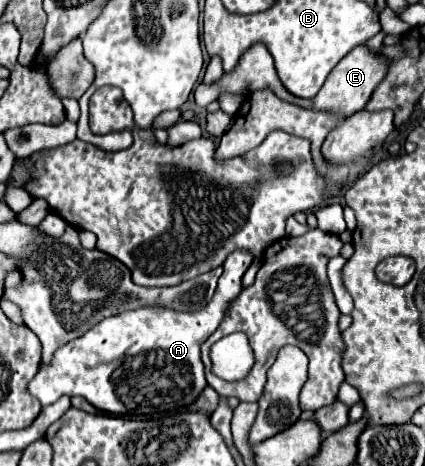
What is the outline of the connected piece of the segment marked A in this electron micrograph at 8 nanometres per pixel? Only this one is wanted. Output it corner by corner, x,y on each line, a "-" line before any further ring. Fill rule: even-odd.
236,249
236,253
228,255
228,259
223,264
223,274
218,280
214,299
204,309
176,311
164,305
148,305
148,307
124,311
120,315
112,315
100,321
82,337
72,339
68,345
62,345
52,355
52,361
48,365
40,365
36,377
28,385
28,391
34,397
38,397
42,405
50,405
58,401
62,395
68,395
68,397
80,395
86,401
90,401
96,409
112,415
158,417
164,413
180,413
180,409
186,409
206,387
204,363
200,359
200,345
216,331
216,327
224,319
224,311
228,309
228,303
240,293
242,275
250,267
252,259
254,255
244,253
244,249

